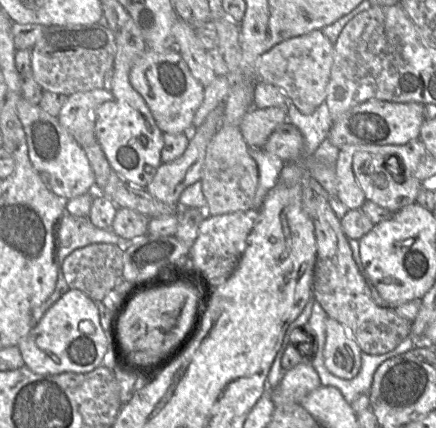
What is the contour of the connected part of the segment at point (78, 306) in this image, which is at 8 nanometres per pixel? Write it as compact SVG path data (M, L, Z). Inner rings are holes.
M69 289L19 341L18 348L25 366L36 374L88 373L102 364L108 350L107 341L108 335L100 324L96 302L77 289ZM81 321L90 321L93 332L80 332Z

